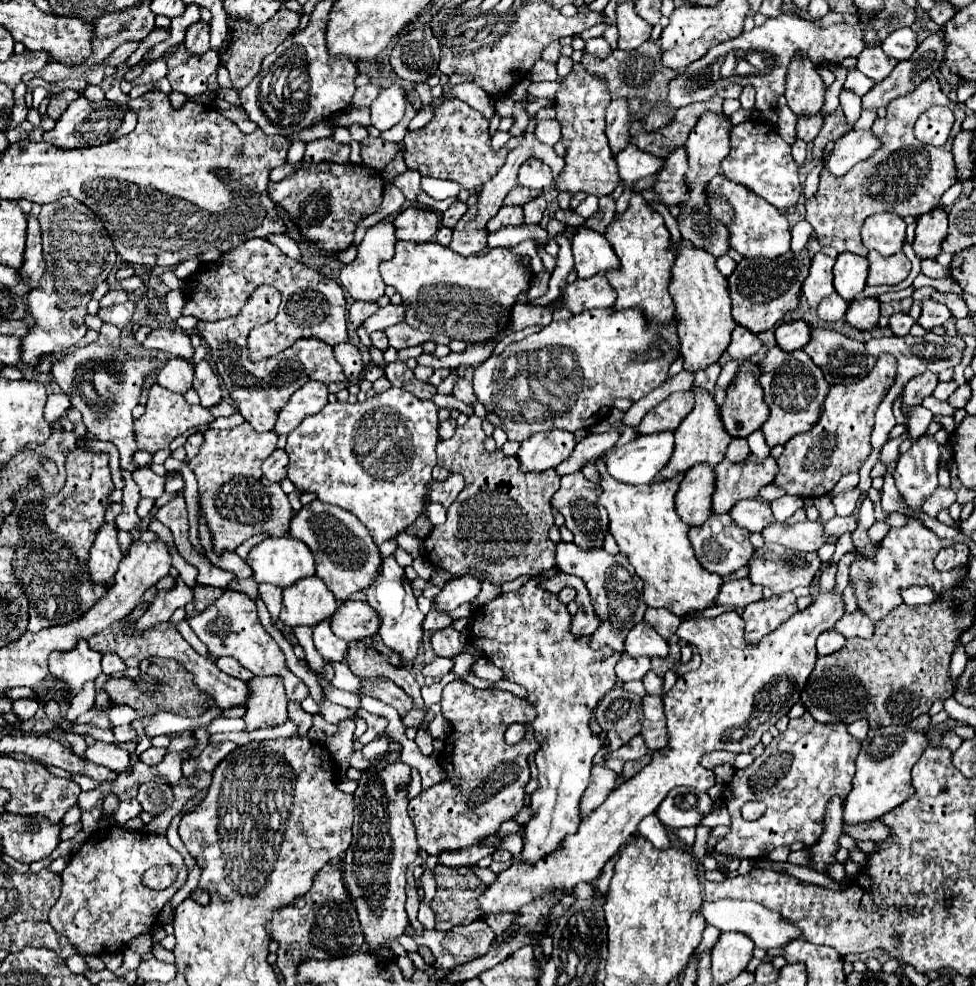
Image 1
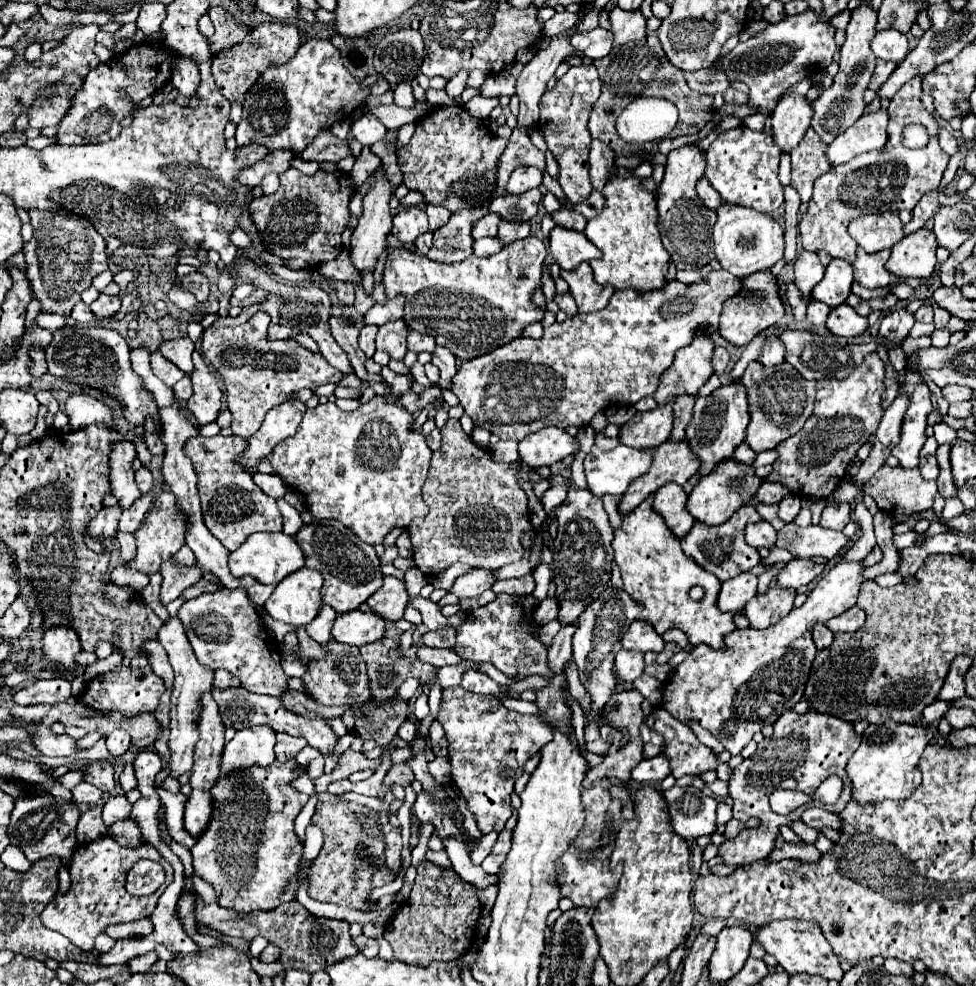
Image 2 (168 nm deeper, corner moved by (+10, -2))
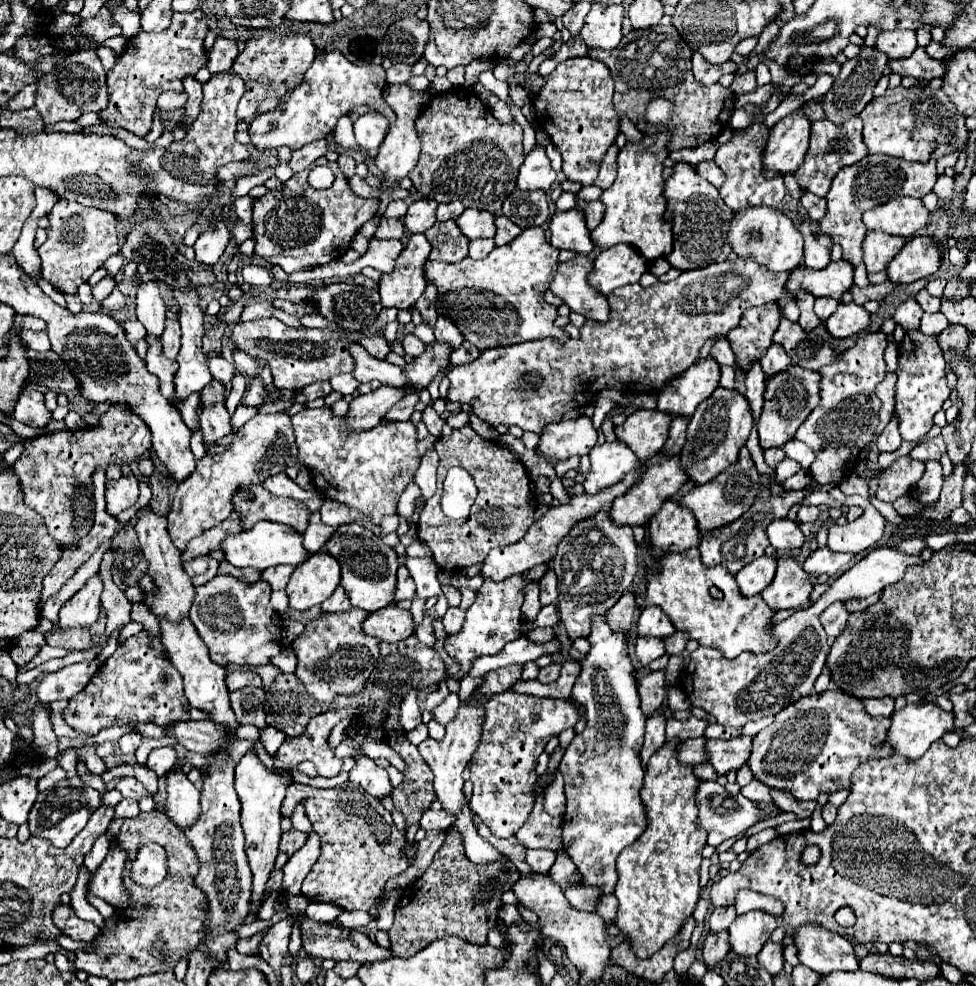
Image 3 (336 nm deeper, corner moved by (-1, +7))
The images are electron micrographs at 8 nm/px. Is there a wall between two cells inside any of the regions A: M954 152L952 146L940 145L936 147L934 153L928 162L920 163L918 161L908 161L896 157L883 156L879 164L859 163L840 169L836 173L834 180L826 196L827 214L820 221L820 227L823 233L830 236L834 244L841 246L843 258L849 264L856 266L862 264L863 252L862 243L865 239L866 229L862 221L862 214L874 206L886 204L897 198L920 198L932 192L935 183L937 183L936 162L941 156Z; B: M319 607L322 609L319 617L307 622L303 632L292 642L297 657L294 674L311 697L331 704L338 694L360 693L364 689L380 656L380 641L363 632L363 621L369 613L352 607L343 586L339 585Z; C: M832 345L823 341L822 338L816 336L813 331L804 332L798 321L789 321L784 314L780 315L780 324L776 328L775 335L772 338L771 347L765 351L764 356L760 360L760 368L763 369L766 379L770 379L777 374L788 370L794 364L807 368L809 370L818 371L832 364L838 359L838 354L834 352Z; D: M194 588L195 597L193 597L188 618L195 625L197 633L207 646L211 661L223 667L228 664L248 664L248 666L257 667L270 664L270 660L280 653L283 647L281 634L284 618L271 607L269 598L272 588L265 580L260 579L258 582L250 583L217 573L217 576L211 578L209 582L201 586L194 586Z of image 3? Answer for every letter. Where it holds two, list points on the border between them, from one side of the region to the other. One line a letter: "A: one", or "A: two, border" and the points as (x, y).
A: one
B: two, border (352, 607), (343, 611), (322, 611)
C: two, border (772, 343), (778, 343), (793, 363)
D: one

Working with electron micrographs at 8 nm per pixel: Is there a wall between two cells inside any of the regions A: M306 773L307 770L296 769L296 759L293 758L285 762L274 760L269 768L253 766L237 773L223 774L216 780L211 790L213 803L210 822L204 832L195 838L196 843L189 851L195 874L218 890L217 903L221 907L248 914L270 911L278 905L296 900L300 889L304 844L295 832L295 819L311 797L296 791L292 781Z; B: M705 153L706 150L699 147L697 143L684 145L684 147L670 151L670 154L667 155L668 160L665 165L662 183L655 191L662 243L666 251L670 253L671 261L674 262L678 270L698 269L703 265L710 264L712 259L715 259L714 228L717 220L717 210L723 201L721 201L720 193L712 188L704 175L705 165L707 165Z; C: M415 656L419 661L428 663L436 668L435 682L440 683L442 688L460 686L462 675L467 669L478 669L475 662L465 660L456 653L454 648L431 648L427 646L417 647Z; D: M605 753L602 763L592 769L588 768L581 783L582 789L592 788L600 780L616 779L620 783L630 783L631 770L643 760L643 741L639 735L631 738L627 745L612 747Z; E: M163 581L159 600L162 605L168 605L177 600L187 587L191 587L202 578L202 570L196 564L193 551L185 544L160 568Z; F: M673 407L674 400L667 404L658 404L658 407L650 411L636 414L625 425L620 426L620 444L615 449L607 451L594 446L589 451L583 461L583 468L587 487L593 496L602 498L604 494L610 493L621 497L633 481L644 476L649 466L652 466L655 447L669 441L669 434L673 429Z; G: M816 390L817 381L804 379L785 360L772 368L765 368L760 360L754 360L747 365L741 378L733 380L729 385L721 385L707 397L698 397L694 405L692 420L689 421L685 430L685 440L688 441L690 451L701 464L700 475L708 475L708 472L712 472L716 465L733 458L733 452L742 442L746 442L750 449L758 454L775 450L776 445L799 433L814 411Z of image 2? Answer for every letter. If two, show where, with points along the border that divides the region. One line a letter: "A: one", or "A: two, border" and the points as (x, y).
A: one
B: two, border (704, 176), (696, 183), (695, 191), (700, 200), (716, 212)
C: two, border (463, 658), (457, 664), (448, 664), (436, 668)
D: one
E: two, border (173, 558), (172, 561), (179, 566), (195, 564)
F: two, border (620, 444), (627, 444), (636, 448), (654, 448)
G: two, border (741, 378), (740, 381), (746, 391), (750, 417), (744, 432), (745, 441)

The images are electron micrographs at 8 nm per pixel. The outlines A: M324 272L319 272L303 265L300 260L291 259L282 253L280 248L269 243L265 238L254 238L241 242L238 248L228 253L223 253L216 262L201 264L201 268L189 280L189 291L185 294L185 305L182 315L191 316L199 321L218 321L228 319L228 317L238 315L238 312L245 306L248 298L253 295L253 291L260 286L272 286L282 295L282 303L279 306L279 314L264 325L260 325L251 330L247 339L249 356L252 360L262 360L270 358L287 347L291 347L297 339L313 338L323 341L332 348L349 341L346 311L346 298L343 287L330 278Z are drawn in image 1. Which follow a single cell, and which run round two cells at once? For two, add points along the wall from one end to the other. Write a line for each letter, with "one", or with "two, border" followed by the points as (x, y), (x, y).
A: one

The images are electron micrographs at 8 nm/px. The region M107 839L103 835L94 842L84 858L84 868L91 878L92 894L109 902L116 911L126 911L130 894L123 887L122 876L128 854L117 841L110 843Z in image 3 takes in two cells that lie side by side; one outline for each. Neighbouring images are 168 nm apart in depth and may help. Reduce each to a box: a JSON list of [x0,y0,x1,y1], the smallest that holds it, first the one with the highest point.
[[84,835,110,878],[89,841,130,911]]

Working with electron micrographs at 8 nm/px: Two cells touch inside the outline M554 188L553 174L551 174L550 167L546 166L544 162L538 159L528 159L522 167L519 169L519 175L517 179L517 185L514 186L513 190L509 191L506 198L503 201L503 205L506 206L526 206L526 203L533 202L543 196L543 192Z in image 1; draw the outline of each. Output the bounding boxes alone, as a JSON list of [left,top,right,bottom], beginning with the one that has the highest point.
[[517,159,554,192],[503,184,543,206]]

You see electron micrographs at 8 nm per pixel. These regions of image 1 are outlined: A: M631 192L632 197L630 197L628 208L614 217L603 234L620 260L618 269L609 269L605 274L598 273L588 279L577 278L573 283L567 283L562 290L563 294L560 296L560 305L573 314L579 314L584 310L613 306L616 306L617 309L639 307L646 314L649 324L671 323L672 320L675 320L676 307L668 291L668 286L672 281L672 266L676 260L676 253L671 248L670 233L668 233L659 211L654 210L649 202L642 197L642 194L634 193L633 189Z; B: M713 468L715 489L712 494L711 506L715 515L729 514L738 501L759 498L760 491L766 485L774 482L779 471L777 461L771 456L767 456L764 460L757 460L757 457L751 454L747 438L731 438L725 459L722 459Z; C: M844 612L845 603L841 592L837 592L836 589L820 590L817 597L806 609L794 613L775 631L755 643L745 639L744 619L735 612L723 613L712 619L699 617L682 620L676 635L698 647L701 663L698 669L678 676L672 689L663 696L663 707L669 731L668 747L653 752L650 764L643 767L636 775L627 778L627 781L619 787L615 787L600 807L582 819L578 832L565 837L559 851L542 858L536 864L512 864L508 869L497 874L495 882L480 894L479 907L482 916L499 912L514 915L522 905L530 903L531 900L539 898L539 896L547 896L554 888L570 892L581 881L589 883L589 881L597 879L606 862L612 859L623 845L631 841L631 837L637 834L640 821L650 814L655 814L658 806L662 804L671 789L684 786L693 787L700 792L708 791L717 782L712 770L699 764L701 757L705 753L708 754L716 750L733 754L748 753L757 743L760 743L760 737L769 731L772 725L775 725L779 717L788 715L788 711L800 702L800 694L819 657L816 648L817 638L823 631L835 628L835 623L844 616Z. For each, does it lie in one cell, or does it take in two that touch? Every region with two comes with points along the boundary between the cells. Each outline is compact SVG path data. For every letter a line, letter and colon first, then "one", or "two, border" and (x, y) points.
A: two, border (605, 274), (607, 283), (616, 295), (615, 305)
B: two, border (750, 455), (736, 463), (725, 458)
C: one

